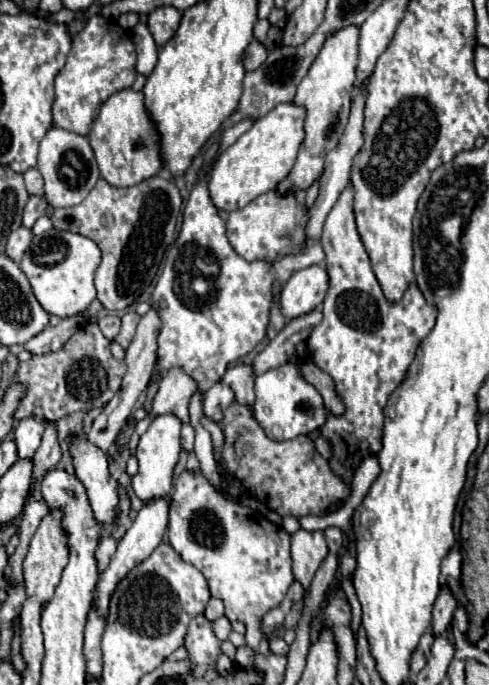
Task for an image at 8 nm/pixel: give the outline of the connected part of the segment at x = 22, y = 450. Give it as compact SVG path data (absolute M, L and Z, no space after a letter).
M24 418L18 422L14 430L14 440L18 444L18 458L28 458L32 460L36 450L42 444L42 434L44 434L44 424L34 420L34 418Z

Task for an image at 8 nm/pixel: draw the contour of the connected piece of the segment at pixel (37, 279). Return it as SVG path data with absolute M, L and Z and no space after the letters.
M48 230L36 236L20 262L20 268L28 276L32 284L32 292L40 306L48 314L56 314L60 318L74 316L78 312L84 312L88 304L96 298L94 290L94 272L100 266L100 248L94 240L68 232L68 230Z

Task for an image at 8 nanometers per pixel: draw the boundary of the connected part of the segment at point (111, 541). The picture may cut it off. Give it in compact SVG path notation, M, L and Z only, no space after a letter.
M106 534L106 536L100 540L100 546L98 546L98 550L96 550L98 570L100 570L100 572L104 572L104 568L108 566L110 556L114 554L114 550L116 550L116 538L110 536L110 534Z

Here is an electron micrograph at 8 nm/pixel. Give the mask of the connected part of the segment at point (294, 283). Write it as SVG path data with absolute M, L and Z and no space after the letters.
M310 266L290 276L280 292L280 310L288 320L318 308L328 290L328 274L322 266Z

